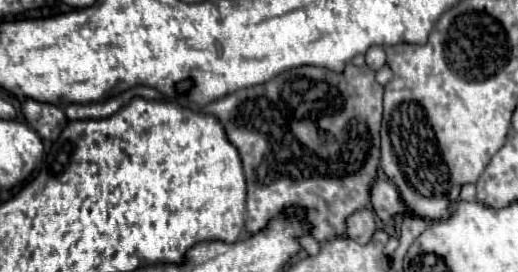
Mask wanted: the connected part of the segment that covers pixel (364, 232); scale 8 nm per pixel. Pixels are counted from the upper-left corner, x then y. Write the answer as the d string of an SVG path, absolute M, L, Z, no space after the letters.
M359 209L347 217L347 237L355 239L357 243L367 243L375 229L377 223L371 209Z

